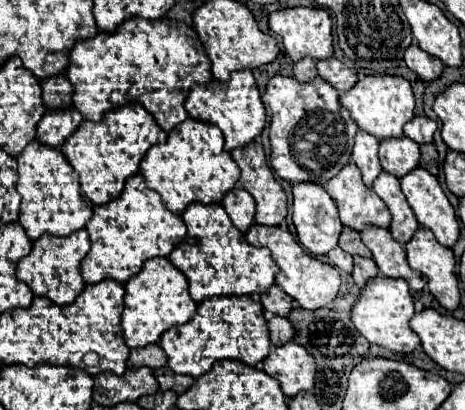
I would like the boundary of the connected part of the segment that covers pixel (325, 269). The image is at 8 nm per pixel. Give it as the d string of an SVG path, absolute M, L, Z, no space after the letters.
M254 223L248 233L246 233L246 241L256 245L256 247L268 247L272 251L272 259L276 261L276 265L280 267L278 275L276 275L276 283L294 299L298 301L300 307L304 309L320 309L324 305L328 305L340 287L340 275L336 271L336 267L316 259L314 255L310 255L294 237L288 229L284 227L270 227L270 225L260 225Z

